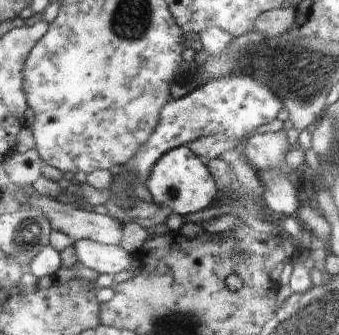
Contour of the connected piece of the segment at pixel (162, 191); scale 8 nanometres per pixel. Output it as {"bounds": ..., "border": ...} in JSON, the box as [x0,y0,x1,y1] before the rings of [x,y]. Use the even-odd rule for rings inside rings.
{"bounds":[145,145,218,216],"border":[[[187,145],[171,149],[158,159],[152,166],[145,184],[152,194],[154,204],[172,214],[183,216],[211,206],[218,193],[217,185],[207,164],[190,151]]]}

